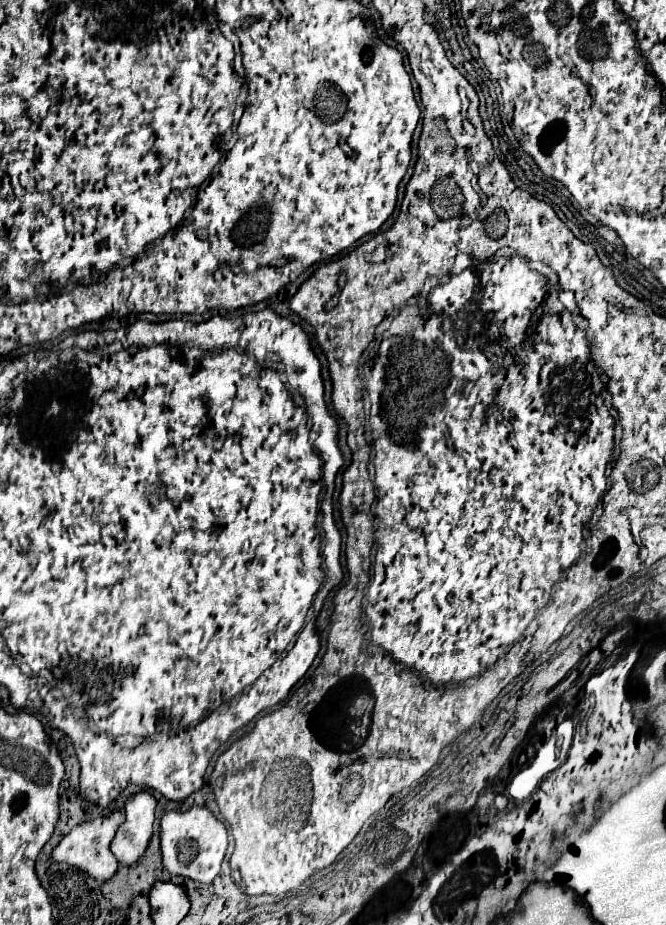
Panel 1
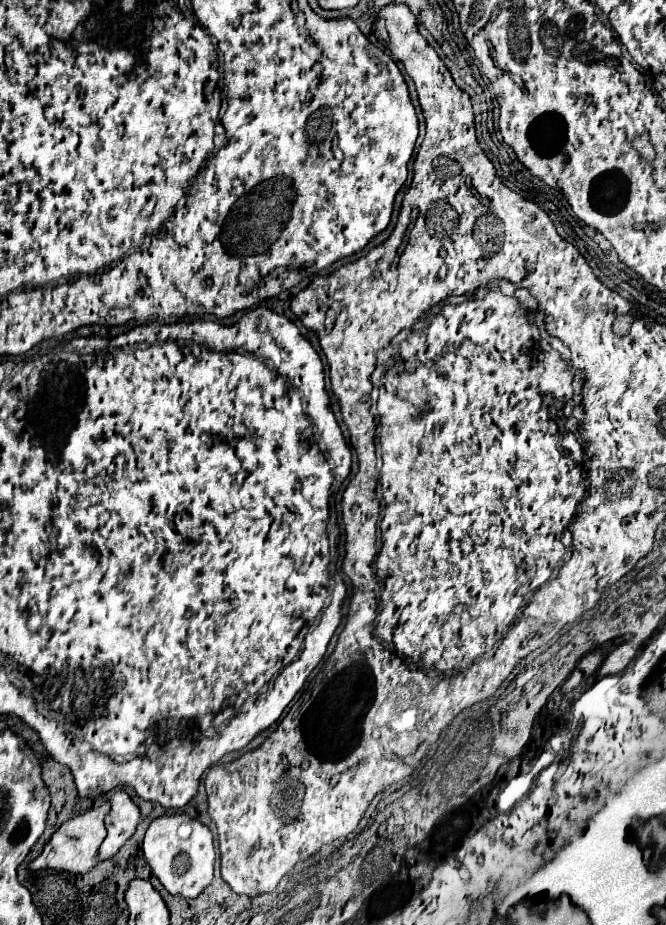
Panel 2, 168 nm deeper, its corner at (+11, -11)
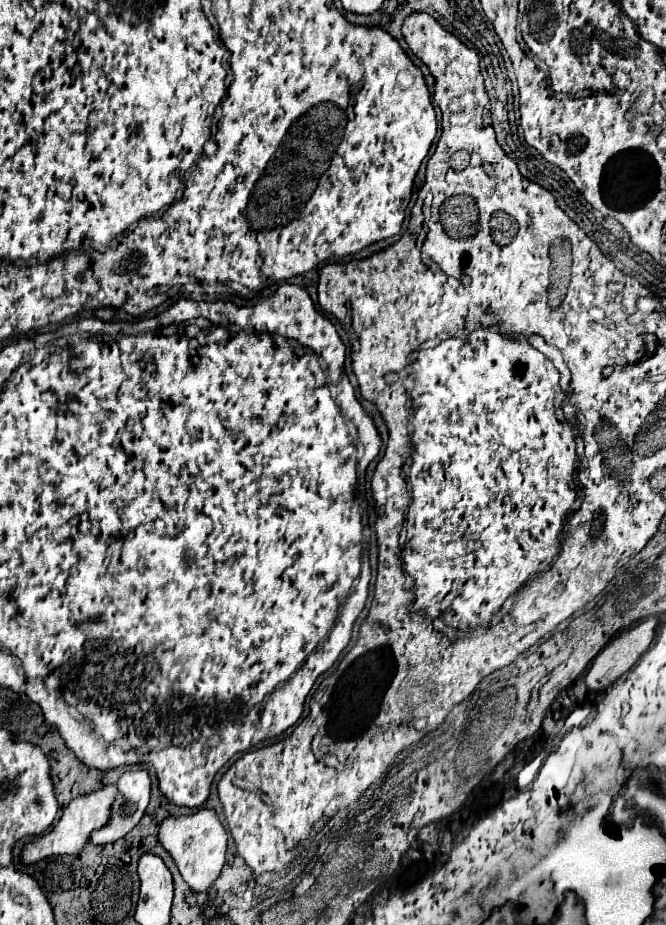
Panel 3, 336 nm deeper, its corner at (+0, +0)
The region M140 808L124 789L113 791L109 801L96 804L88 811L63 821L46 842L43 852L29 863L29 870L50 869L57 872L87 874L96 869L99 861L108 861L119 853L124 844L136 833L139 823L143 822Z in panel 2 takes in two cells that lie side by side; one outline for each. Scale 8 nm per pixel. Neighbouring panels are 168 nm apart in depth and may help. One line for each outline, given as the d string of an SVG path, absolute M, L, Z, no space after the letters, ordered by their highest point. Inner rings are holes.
M124 789L113 791L109 803L111 808L105 816L107 835L99 846L99 861L108 861L115 857L120 848L134 836L139 823L143 822L140 808Z
M109 801L96 804L85 813L80 812L75 817L63 821L53 831L50 839L45 844L46 846L44 846L43 852L36 859L31 860L28 866L29 870L50 869L57 872L71 872L81 875L96 869L99 863L99 846L107 835L105 816L108 815L110 808Z

